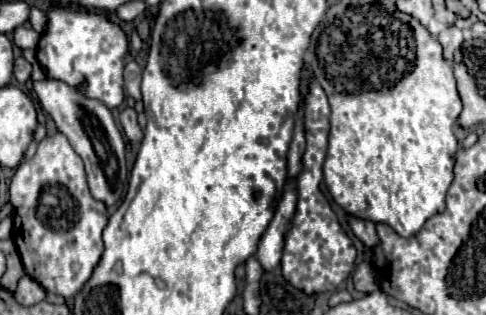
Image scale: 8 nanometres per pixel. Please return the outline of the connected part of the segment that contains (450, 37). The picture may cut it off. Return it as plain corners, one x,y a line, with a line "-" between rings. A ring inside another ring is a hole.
452,25
452,27
448,27
446,31
442,31
442,33
438,35
438,41
440,41
442,47
444,47
444,57
446,57
448,61
452,61
452,53
462,45
464,37
462,37
462,31

